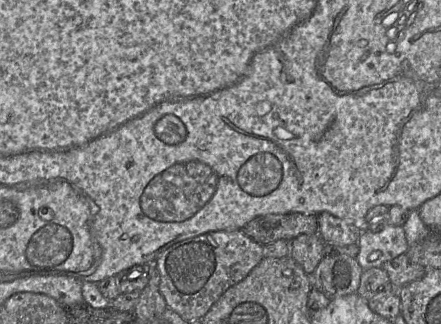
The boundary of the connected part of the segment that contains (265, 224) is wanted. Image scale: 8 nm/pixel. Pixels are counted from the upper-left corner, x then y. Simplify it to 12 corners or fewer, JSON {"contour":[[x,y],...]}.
{"contour":[[265,214],[242,231],[268,245],[318,234],[316,215]]}

